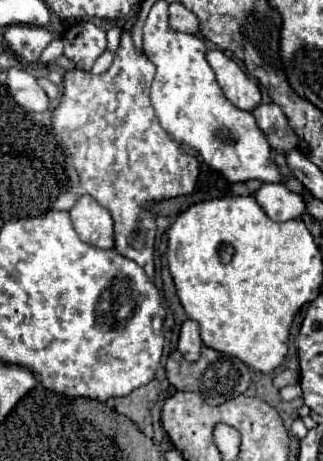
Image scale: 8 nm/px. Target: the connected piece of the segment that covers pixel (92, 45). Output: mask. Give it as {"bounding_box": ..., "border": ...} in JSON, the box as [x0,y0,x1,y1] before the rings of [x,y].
{"bounding_box":[64,20,106,70],"border":[[[84,20],[70,26],[64,36],[64,56],[74,62],[78,70],[90,70],[94,60],[106,50],[106,32],[94,22]]]}

